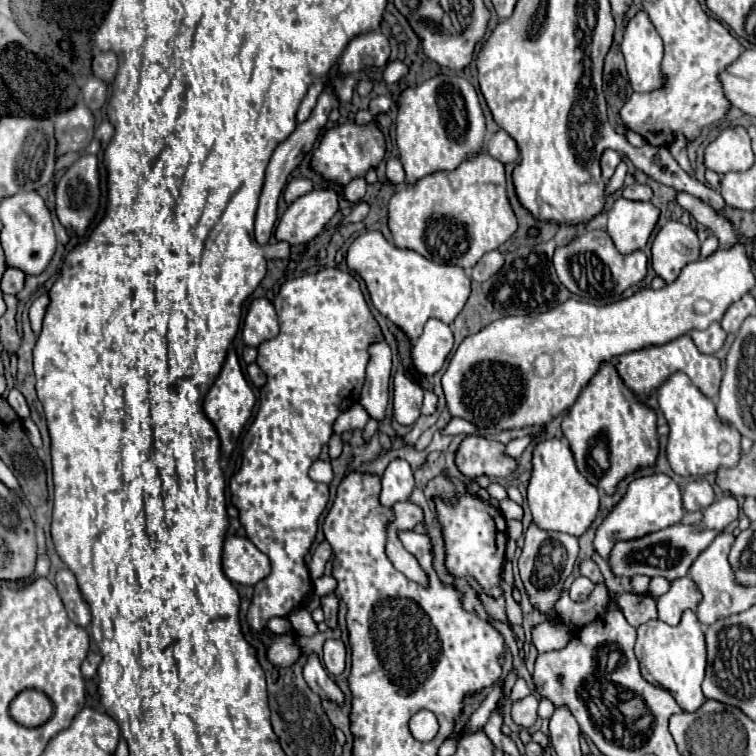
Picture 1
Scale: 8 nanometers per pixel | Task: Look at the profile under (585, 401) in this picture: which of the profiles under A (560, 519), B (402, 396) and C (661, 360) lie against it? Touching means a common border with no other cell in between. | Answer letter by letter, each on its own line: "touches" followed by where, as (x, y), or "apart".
A: touches (577, 467)
B: apart
C: touches (627, 386)

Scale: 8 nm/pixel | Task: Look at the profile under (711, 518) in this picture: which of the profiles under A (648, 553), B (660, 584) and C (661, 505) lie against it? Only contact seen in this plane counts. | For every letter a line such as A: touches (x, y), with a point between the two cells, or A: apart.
A: touches (710, 528)
B: apart
C: apart

